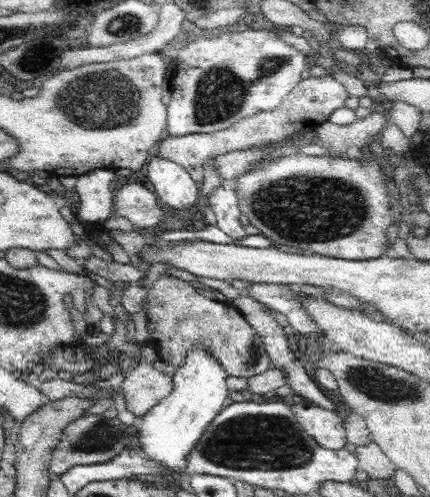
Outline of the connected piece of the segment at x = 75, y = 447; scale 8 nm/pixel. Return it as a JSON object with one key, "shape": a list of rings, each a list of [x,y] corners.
{"shape":[[[86,412],[73,420],[62,430],[60,442],[56,444],[50,456],[49,473],[60,477],[74,466],[90,466],[112,462],[121,452],[138,453],[143,450],[139,441],[138,425],[123,424],[118,417],[109,419],[102,415]]]}

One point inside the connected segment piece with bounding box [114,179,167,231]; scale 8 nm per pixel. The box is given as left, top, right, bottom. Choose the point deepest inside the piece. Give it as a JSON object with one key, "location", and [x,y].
{"location":[134,201]}

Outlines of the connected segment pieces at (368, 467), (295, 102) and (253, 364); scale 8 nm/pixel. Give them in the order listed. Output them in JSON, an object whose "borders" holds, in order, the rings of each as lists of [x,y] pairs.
{"borders":[[[[372,438],[364,444],[356,444],[355,457],[359,463],[359,470],[366,472],[369,479],[386,479],[393,477],[397,467],[382,452]]],[[[329,75],[301,79],[292,92],[289,92],[274,110],[250,116],[250,118],[245,118],[232,125],[229,129],[210,134],[188,134],[184,138],[162,138],[152,150],[148,161],[156,159],[156,161],[168,161],[168,163],[180,166],[180,169],[200,185],[204,172],[202,165],[209,162],[214,156],[226,154],[226,152],[244,151],[251,145],[283,138],[287,132],[320,124],[326,121],[332,110],[344,107],[344,101],[348,97],[349,94],[344,85]]],[[[162,277],[153,282],[146,297],[149,343],[159,359],[176,366],[184,346],[190,340],[201,340],[211,348],[227,376],[250,378],[268,370],[271,360],[261,336],[231,304],[209,300],[195,292],[189,283]]]]}

